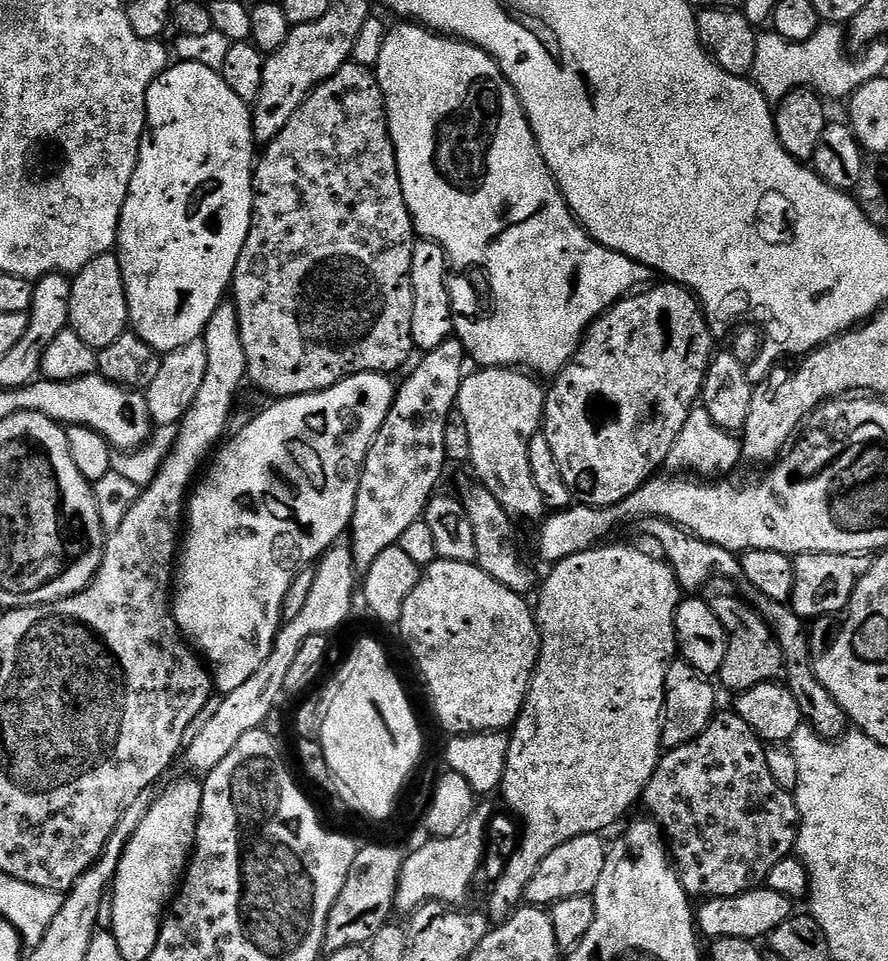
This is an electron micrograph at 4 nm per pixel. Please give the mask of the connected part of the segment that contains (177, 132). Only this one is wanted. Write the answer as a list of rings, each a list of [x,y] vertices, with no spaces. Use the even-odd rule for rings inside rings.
[[[173,63],[165,68],[150,86],[146,98],[148,126],[144,129],[144,137],[140,143],[138,166],[134,170],[134,178],[130,182],[130,190],[126,194],[126,202],[120,215],[120,229],[116,235],[116,248],[122,266],[124,289],[128,295],[128,319],[131,331],[140,336],[155,352],[167,354],[186,346],[190,342],[203,337],[206,326],[210,322],[210,314],[218,310],[229,291],[232,275],[238,266],[238,254],[242,254],[242,246],[246,246],[246,234],[250,234],[252,221],[252,189],[254,187],[254,137],[252,134],[252,113],[230,86],[221,78],[219,72],[197,64]]]

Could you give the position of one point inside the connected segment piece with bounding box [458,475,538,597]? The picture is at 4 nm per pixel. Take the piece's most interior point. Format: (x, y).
(497, 552)

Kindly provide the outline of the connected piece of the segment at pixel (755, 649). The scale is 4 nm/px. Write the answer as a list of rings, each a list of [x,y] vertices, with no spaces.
[[[736,594],[711,597],[710,603],[714,614],[718,614],[718,622],[722,622],[728,635],[726,662],[722,662],[720,667],[719,683],[724,683],[732,694],[739,694],[759,684],[775,681],[779,677],[776,675],[784,672],[784,655],[770,626],[766,626],[760,613],[748,605],[747,600]]]

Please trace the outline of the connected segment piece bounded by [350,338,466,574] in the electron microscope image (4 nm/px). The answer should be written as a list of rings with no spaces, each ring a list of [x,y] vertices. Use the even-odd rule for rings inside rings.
[[[455,338],[447,340],[442,342],[442,346],[426,352],[418,371],[403,377],[404,385],[396,388],[396,397],[386,414],[386,422],[382,422],[370,450],[365,454],[364,469],[360,471],[358,494],[350,525],[350,547],[357,573],[368,572],[374,558],[378,558],[382,550],[390,550],[399,545],[402,533],[413,522],[422,519],[428,501],[439,489],[436,487],[440,484],[440,475],[443,474],[444,464],[446,465],[448,460],[446,422],[449,414],[455,409],[460,383],[466,375],[464,364],[466,365],[466,353],[462,342]]]

